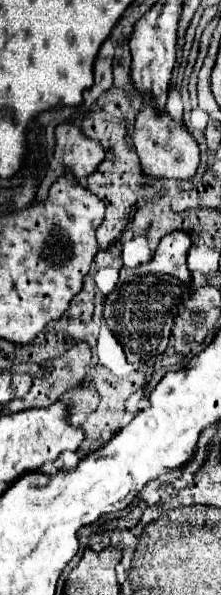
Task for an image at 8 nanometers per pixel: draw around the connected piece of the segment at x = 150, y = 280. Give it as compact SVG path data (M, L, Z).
M175 230L175 234L163 236L149 262L137 268L121 268L115 290L105 298L105 324L123 346L129 362L147 364L165 352L179 306L191 296L191 272L187 268L189 248L191 236L187 230Z

